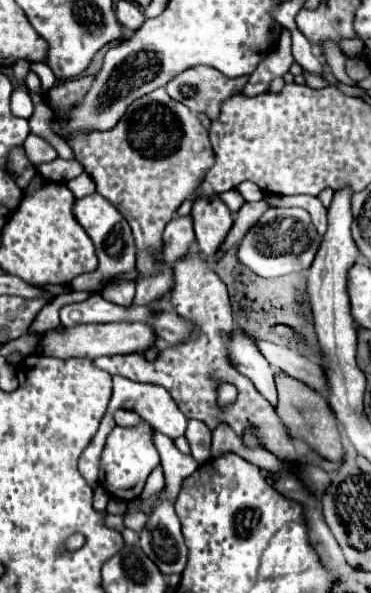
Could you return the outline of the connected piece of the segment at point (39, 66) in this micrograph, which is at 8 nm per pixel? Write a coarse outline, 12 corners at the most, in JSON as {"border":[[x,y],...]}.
{"border":[[32,63],[30,71],[40,77],[42,91],[52,87],[52,69],[46,63]]}

